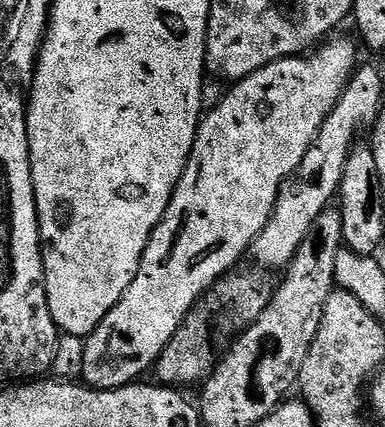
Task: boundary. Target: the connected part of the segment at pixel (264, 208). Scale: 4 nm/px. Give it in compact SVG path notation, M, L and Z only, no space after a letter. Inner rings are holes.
M337 35L332 39L326 40L312 55L284 57L275 63L271 63L267 67L263 67L259 71L255 71L251 75L247 75L242 81L236 82L236 84L230 88L233 90L231 90L210 113L208 110L208 112L204 114L201 124L197 126L197 138L193 144L193 150L189 156L187 167L175 187L173 197L169 201L169 206L163 215L163 219L157 224L155 231L151 235L151 239L147 243L147 251L143 251L143 259L139 263L139 271L135 275L131 287L127 287L123 299L119 299L119 303L115 303L115 307L111 307L111 311L102 319L99 327L95 327L95 331L84 338L83 344L85 350L83 351L83 369L80 380L88 385L90 389L118 389L124 385L132 385L138 379L144 378L141 376L143 376L148 369L150 372L151 367L156 366L158 359L161 358L161 352L169 346L171 339L181 330L187 318L194 312L195 306L193 306L193 304L195 304L196 301L200 302L205 294L210 292L222 277L226 276L230 271L236 270L238 268L237 260L239 260L244 253L246 256L246 254L252 250L253 241L263 231L263 227L267 227L267 223L271 219L273 208L277 202L277 195L281 192L282 183L296 173L299 163L303 163L303 155L307 155L307 151L311 147L315 135L323 127L327 115L331 115L335 103L339 103L343 91L349 85L349 78L353 76L355 70L358 68L359 62L357 62L356 47L353 46L347 38L341 36L342 35Z

